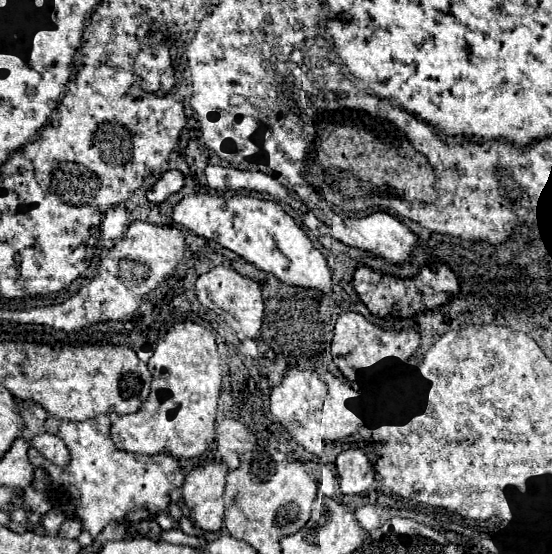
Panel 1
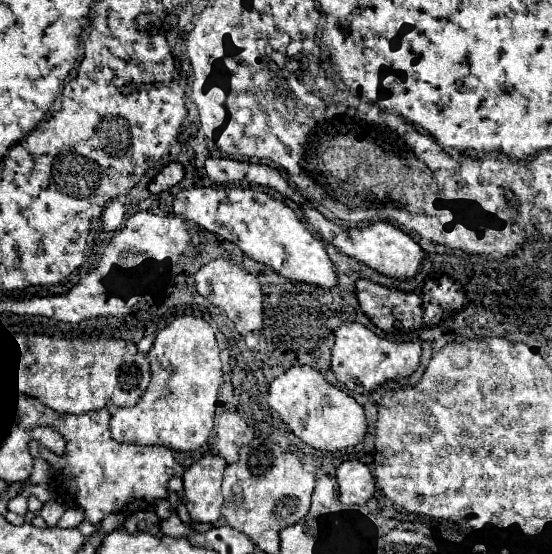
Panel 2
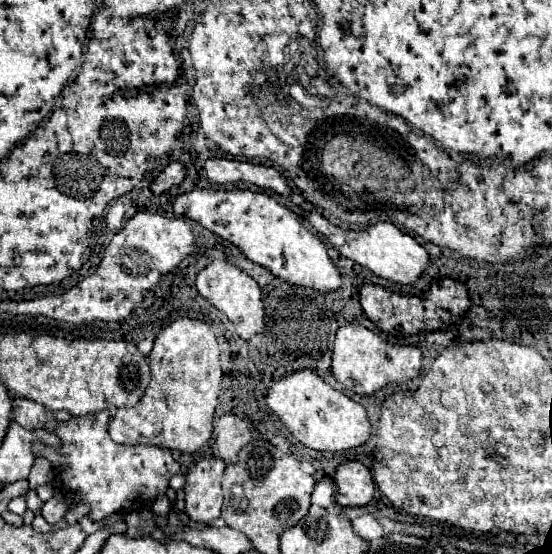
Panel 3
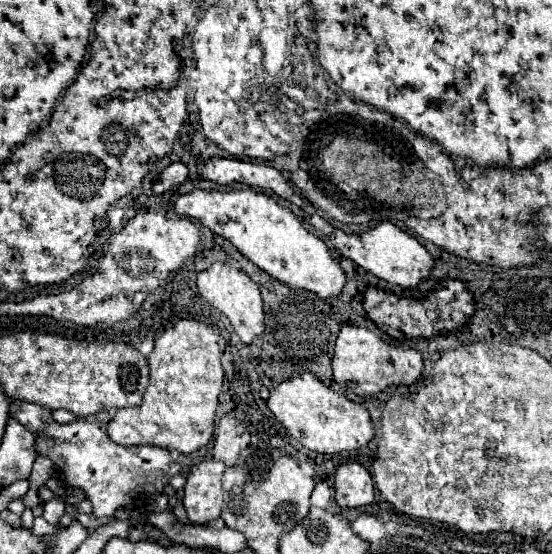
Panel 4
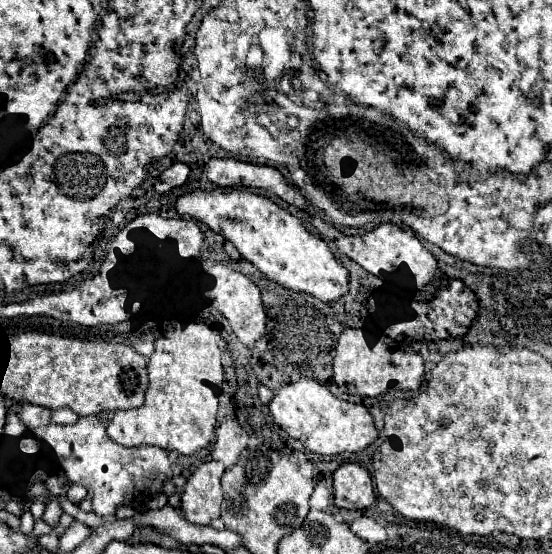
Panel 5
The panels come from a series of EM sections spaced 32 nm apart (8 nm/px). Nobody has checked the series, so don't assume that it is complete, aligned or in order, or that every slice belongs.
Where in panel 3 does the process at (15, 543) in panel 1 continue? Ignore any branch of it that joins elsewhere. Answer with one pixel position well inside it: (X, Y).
(17, 547)

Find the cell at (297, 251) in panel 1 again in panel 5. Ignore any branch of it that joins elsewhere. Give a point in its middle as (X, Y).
(262, 231)

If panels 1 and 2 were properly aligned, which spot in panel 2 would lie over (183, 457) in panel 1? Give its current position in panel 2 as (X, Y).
(182, 448)

